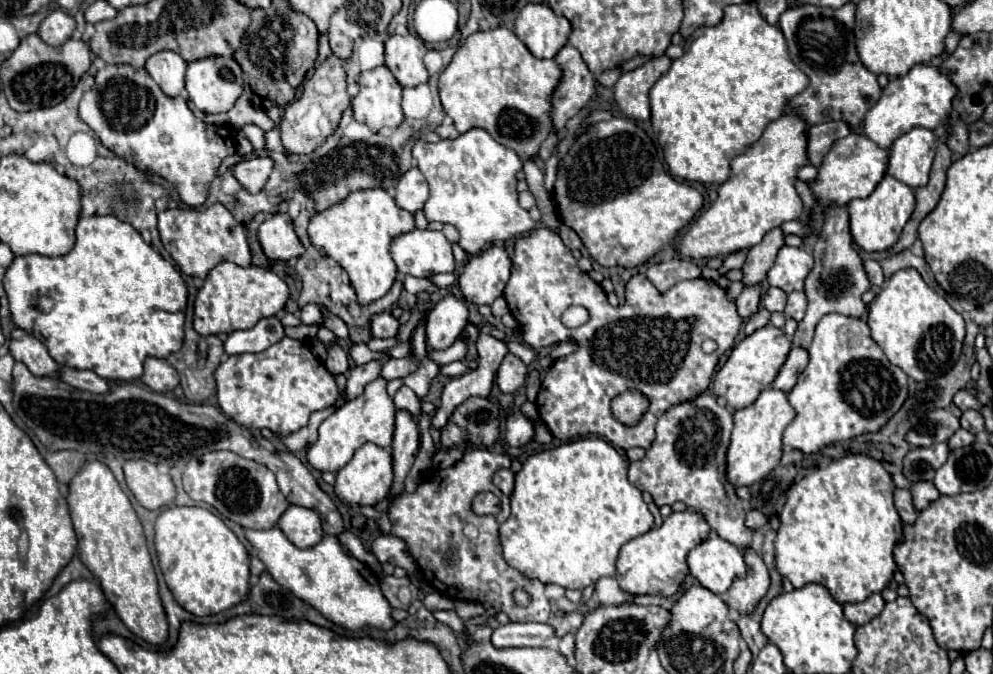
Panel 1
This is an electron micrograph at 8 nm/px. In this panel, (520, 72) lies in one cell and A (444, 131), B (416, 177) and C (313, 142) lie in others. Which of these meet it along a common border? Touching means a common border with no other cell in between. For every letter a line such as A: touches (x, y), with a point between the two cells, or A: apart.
A: touches (453, 123)
B: apart
C: apart

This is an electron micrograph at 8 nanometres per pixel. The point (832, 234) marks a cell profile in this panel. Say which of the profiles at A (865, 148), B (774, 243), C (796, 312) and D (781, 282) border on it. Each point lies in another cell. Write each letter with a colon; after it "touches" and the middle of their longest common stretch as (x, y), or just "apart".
A: touches (835, 202)
B: apart
C: touches (805, 307)
D: touches (810, 270)

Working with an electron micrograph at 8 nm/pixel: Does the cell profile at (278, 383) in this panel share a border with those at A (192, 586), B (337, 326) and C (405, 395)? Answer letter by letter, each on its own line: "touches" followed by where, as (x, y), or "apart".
A: apart
B: apart
C: apart

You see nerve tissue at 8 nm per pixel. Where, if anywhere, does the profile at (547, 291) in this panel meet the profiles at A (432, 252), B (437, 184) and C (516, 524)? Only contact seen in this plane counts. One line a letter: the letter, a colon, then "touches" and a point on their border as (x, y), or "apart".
A: apart
B: touches (525, 233)
C: touches (597, 436)

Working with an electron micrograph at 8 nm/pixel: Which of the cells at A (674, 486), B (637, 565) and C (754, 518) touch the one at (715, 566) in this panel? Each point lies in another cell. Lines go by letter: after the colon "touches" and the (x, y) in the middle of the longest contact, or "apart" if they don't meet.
A: touches (728, 541)
B: touches (692, 549)
C: apart

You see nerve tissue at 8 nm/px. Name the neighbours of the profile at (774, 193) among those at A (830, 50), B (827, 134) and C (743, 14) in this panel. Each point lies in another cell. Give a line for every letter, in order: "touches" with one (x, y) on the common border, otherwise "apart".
A: touches (800, 115)
B: touches (807, 146)
C: touches (747, 147)

